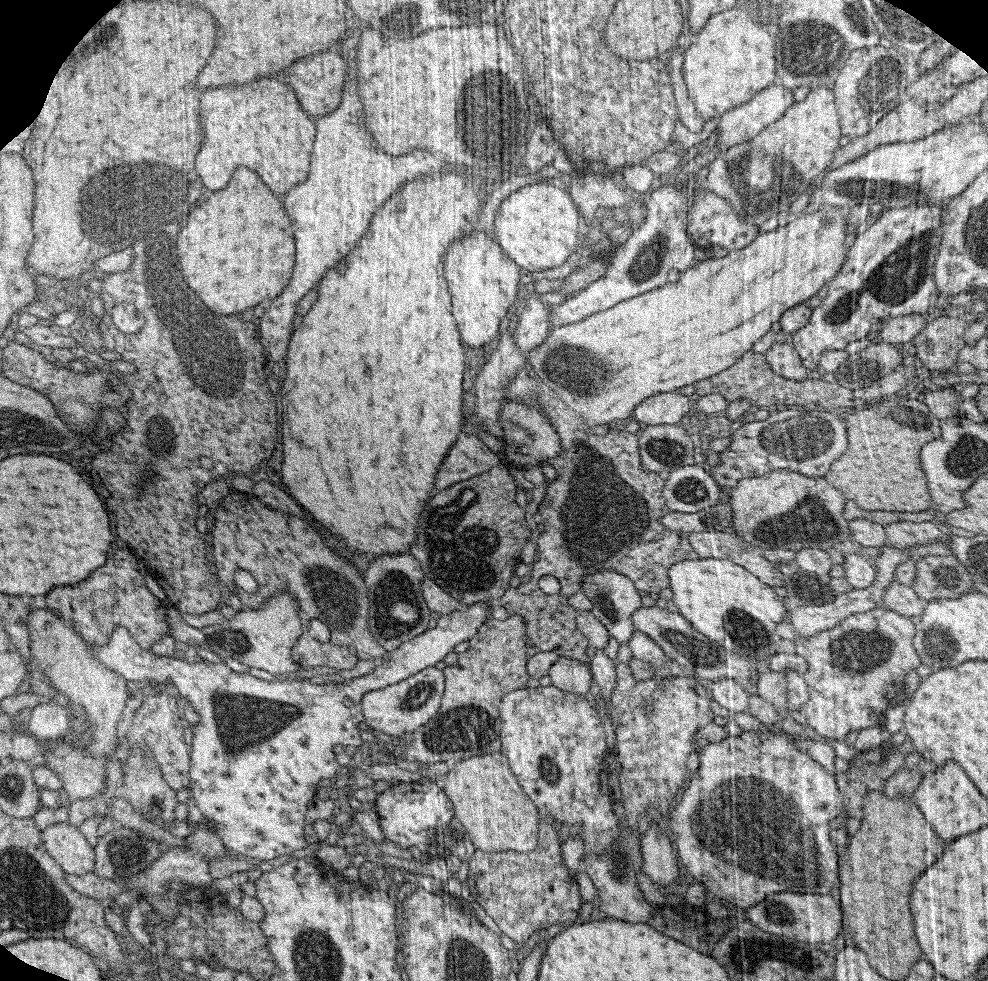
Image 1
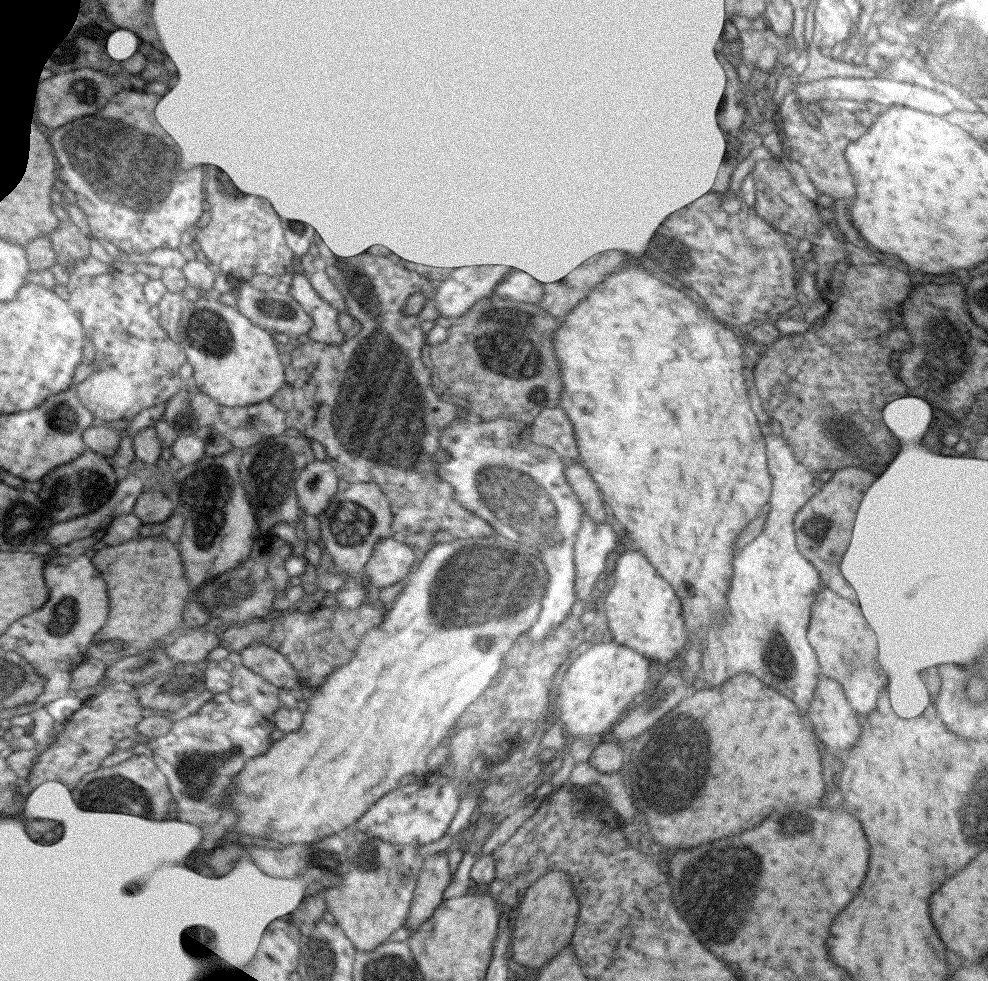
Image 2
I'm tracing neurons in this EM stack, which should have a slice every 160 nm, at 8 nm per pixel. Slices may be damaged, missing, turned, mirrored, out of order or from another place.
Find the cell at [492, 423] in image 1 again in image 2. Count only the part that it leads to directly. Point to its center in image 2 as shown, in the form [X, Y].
[585, 489]

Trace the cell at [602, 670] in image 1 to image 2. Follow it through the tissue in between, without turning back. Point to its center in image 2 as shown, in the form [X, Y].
[299, 228]

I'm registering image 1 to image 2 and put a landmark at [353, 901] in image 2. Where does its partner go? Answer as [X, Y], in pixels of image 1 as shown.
[815, 148]

